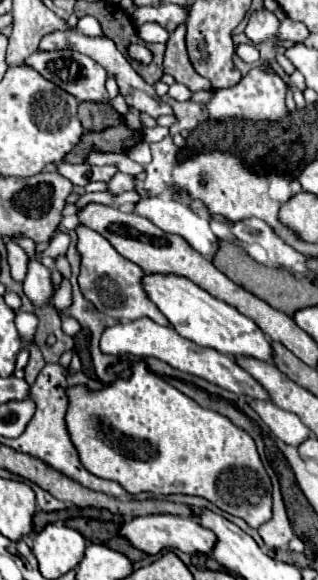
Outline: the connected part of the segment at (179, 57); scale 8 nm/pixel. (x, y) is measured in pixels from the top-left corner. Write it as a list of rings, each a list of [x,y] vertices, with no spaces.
[[[180,24],[174,34],[170,34],[166,42],[166,56],[164,56],[164,74],[170,74],[176,82],[188,86],[192,92],[194,90],[210,90],[210,80],[202,78],[190,64],[188,54],[186,54],[186,26]]]

